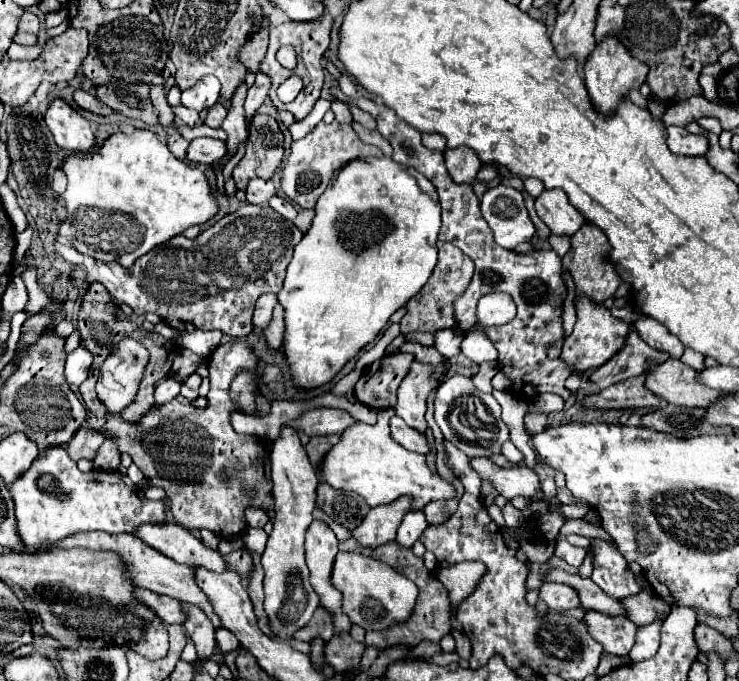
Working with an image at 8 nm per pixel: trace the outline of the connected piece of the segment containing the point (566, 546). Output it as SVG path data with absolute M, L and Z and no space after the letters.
M558 537L558 539L556 539L556 551L554 551L554 553L556 553L560 559L564 559L566 563L570 563L570 565L574 565L574 567L580 567L588 551L582 549L582 547L570 545L564 537Z

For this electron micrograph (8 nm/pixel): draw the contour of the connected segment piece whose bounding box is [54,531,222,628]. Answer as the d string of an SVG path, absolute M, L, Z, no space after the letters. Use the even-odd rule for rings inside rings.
M90 531L90 533L74 533L74 537L66 537L66 541L58 541L58 545L54 545L56 549L70 549L70 547L84 547L90 551L112 551L116 555L120 555L124 559L124 573L130 577L130 581L138 587L150 589L154 593L160 595L168 595L180 601L188 601L198 605L202 611L206 611L206 615L212 619L215 628L222 626L218 615L212 611L212 605L208 603L206 595L200 591L200 587L194 581L194 571L188 565L180 565L172 559L168 559L166 555L158 553L156 549L152 549L150 545L144 545L140 539L136 539L134 535L128 533L118 533L118 535L110 535L110 533L102 533L102 531Z

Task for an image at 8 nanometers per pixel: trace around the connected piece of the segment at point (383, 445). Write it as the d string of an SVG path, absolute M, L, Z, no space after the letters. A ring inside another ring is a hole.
M380 409L376 425L358 421L348 427L340 435L340 441L330 449L330 453L326 453L322 465L318 465L320 481L326 481L334 489L354 491L362 495L370 507L392 503L400 495L414 497L412 509L424 509L424 505L434 499L454 497L454 487L434 475L420 453L412 453L392 441L388 429L388 421L392 419L392 415L394 409Z

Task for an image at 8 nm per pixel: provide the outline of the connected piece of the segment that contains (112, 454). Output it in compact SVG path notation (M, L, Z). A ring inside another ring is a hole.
M104 441L98 449L98 455L94 459L94 469L102 471L116 471L120 467L120 451L112 441Z

